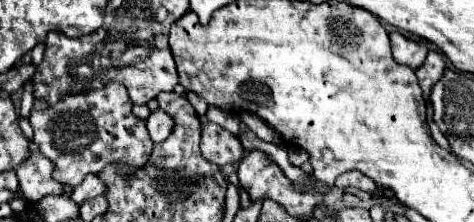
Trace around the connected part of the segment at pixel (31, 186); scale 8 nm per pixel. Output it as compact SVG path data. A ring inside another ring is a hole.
M32 153L28 163L18 167L16 175L20 181L20 193L26 197L26 201L36 203L48 195L64 195L64 185L52 177L52 171L54 163L40 153Z

